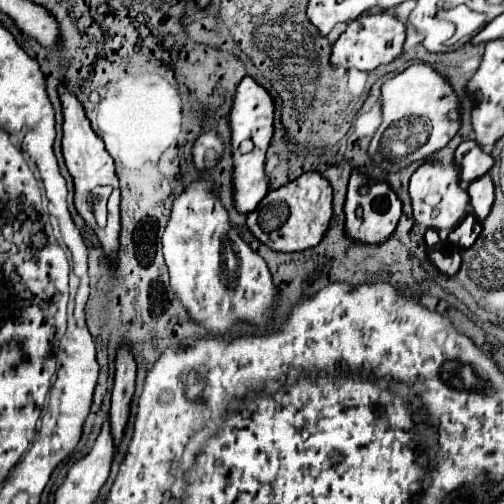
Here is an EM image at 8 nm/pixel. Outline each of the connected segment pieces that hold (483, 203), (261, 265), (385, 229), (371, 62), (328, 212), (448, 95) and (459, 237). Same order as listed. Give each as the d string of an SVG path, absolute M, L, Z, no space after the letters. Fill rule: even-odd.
M488 175L476 179L470 183L468 187L468 193L470 193L470 203L474 207L474 215L484 221L486 215L490 213L490 205L494 201L494 183Z
M198 177L174 199L162 245L170 283L194 321L214 333L226 333L238 321L250 321L256 327L272 323L270 307L278 289L270 279L264 259L254 253L232 227L228 211L214 193L210 179Z
M352 171L344 213L346 213L346 233L348 233L348 237L370 243L370 245L378 245L378 243L386 241L392 235L392 231L396 229L398 219L402 215L402 201L398 199L398 195L392 191L392 187L386 181L368 181L368 177L362 171ZM366 183L370 185L370 193L360 195L358 189Z
M380 11L380 13L364 13L358 19L354 19L348 29L338 37L332 49L332 65L334 67L356 67L360 71L372 71L378 65L386 63L386 53L388 53L388 63L400 55L402 45L406 39L406 23L402 23L394 13L390 11Z
M308 171L294 181L274 191L268 191L268 195L260 201L260 205L252 213L248 213L248 229L254 229L254 235L270 249L292 253L292 251L304 251L304 249L316 247L322 241L324 233L328 231L330 219L332 219L332 187L328 179L324 179L318 171Z
M418 63L392 77L382 87L382 113L384 121L370 143L370 155L388 157L388 169L400 171L402 167L428 159L434 151L448 145L460 129L460 99L450 85L448 77L434 71L430 65Z
M466 215L466 217L450 231L448 239L450 239L454 245L466 249L466 247L470 247L470 245L478 239L480 229L482 229L482 225L478 223L478 219L474 219L472 215Z

